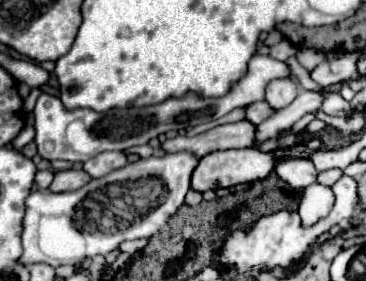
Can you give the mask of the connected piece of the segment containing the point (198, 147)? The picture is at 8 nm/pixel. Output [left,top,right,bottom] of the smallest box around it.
[162,121,256,157]

